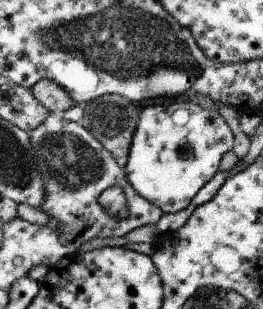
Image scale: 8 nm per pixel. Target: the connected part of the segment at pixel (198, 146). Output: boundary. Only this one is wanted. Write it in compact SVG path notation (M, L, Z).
M171 102L141 108L132 136L127 159L124 161L127 182L147 202L158 206L165 215L185 210L195 195L220 170L221 159L233 153L234 136L223 114L201 108L192 102Z

